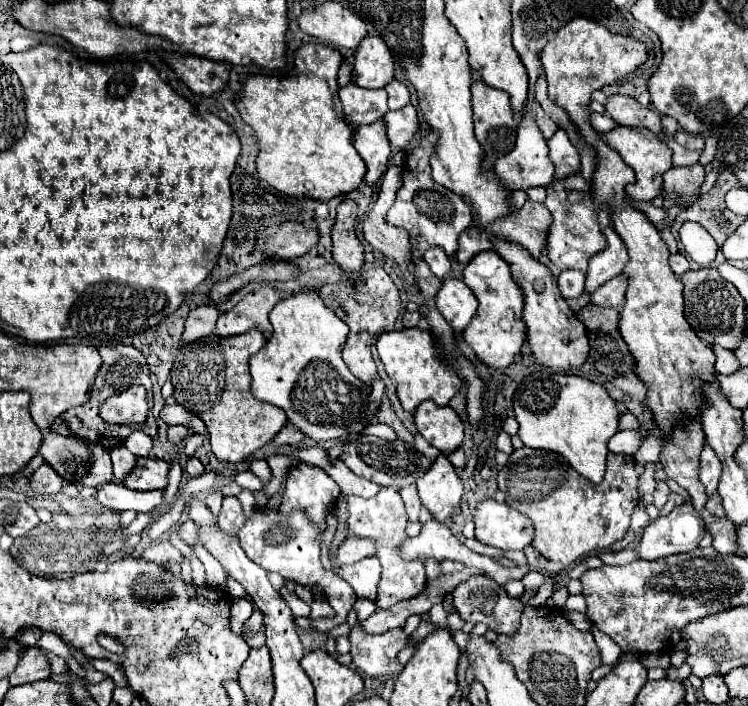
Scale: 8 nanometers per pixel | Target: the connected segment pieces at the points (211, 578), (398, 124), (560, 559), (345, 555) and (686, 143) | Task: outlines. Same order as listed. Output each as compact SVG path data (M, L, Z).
M195 545L193 551L199 557L199 561L203 563L203 567L207 569L207 583L209 583L209 587L213 587L213 589L225 589L227 575L223 571L221 563L213 555L209 555L201 545Z
M407 105L399 111L389 111L383 121L387 123L387 137L391 145L405 149L405 145L415 137L419 131L419 117L413 105Z
M529 447L511 453L497 483L507 495L507 503L527 515L535 525L535 539L523 549L527 563L535 571L561 575L589 553L609 549L625 537L633 507L639 503L635 459L631 455L609 453L607 463L609 479L591 485L591 481L581 477L557 453Z
M347 537L335 551L335 565L351 565L357 563L365 557L375 557L375 545L369 539L361 539L361 537Z
M677 131L673 135L673 139L687 149L703 149L703 143L705 143L705 139L701 135L693 135L693 133L687 133L687 131Z

